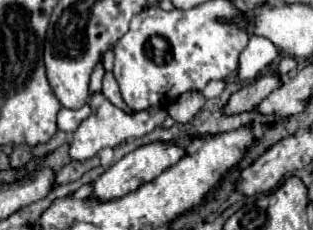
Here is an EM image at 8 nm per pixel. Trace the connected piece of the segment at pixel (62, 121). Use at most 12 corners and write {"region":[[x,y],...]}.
{"region":[[90,103],[82,109],[62,109],[58,129],[72,133],[90,115]]}

